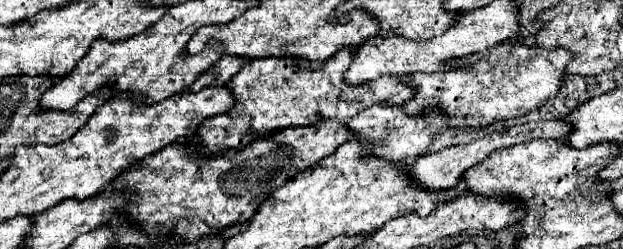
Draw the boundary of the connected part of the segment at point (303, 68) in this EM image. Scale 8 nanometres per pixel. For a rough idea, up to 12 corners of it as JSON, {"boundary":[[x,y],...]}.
{"boundary":[[359,46],[321,66],[249,60],[225,82],[239,104],[199,126],[205,152],[375,104],[407,104],[405,76],[343,74]]}

